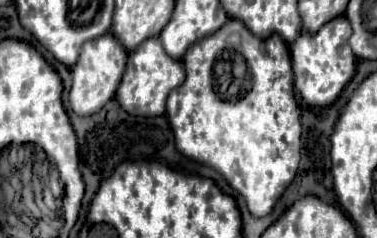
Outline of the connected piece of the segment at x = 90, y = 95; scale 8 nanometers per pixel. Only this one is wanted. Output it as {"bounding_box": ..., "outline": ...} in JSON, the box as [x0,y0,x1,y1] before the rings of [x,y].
{"bounding_box":[69,33,127,115],"outline":[[[107,33],[103,35],[103,39],[91,39],[91,43],[85,43],[79,55],[79,63],[71,67],[73,75],[73,87],[69,91],[71,109],[77,115],[93,115],[95,111],[99,111],[115,95],[125,63],[127,63],[127,51],[119,43],[119,39],[115,39],[115,35]]]}

